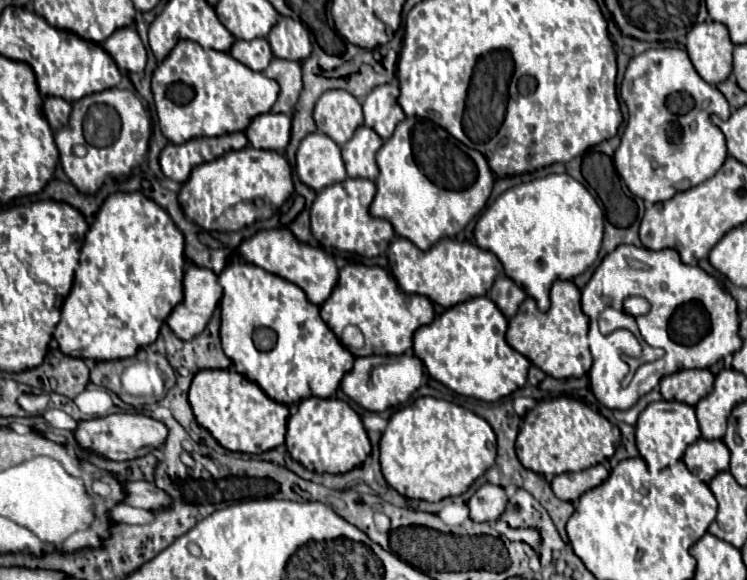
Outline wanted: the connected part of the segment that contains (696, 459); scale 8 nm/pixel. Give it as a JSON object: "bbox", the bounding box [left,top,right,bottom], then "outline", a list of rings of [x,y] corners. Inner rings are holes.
{"bbox":[684,439,730,483],"outline":[[[698,439],[684,453],[686,467],[704,483],[708,483],[716,473],[728,471],[730,453],[724,441],[720,439]]]}

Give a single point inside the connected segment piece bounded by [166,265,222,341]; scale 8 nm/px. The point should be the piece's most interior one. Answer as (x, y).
(201, 290)

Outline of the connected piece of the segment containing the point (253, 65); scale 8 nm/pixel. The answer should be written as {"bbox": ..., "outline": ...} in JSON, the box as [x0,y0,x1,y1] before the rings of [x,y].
{"bbox":[230,39,272,71],"outline":[[[236,39],[230,49],[230,55],[254,71],[264,71],[272,59],[272,49],[266,39]]]}

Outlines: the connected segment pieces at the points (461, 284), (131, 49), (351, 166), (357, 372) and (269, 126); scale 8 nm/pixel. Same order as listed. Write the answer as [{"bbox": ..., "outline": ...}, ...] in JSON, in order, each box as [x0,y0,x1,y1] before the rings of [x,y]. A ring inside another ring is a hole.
[{"bbox":[388,237,502,307],"outline":[[[396,237],[388,247],[388,263],[398,287],[404,293],[424,295],[442,307],[452,307],[466,299],[484,295],[492,287],[494,279],[502,273],[502,263],[494,253],[480,249],[470,241],[456,239],[442,239],[432,249],[420,251],[412,241]]]},{"bbox":[102,27,146,73],"outline":[[[130,27],[112,33],[102,47],[112,55],[122,73],[140,73],[146,65],[146,47],[140,35]]]},{"bbox":[342,125,382,181],"outline":[[[366,125],[358,127],[354,137],[342,145],[342,159],[346,163],[346,147],[348,147],[348,177],[364,177],[374,181],[378,177],[378,165],[376,165],[376,151],[382,147],[382,139],[374,129],[368,129]]]},{"bbox":[342,355,424,413],"outline":[[[416,355],[356,357],[354,367],[342,379],[342,391],[352,401],[362,405],[364,409],[380,413],[380,411],[384,411],[388,407],[396,407],[398,403],[410,399],[412,393],[420,387],[422,377],[424,377],[424,365]]]},{"bbox":[246,113,292,151],"outline":[[[264,113],[264,115],[256,115],[250,121],[246,129],[246,137],[250,145],[256,149],[282,151],[290,141],[290,131],[292,131],[292,121],[288,115]]]}]

